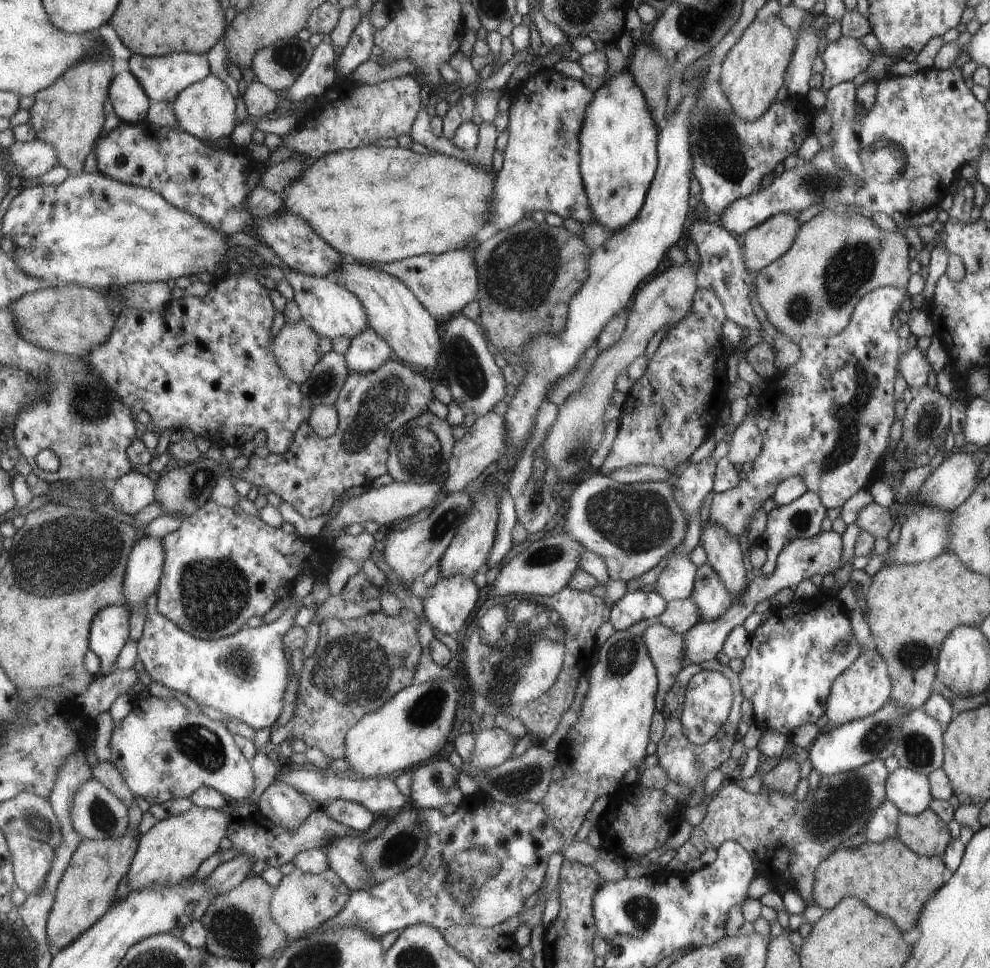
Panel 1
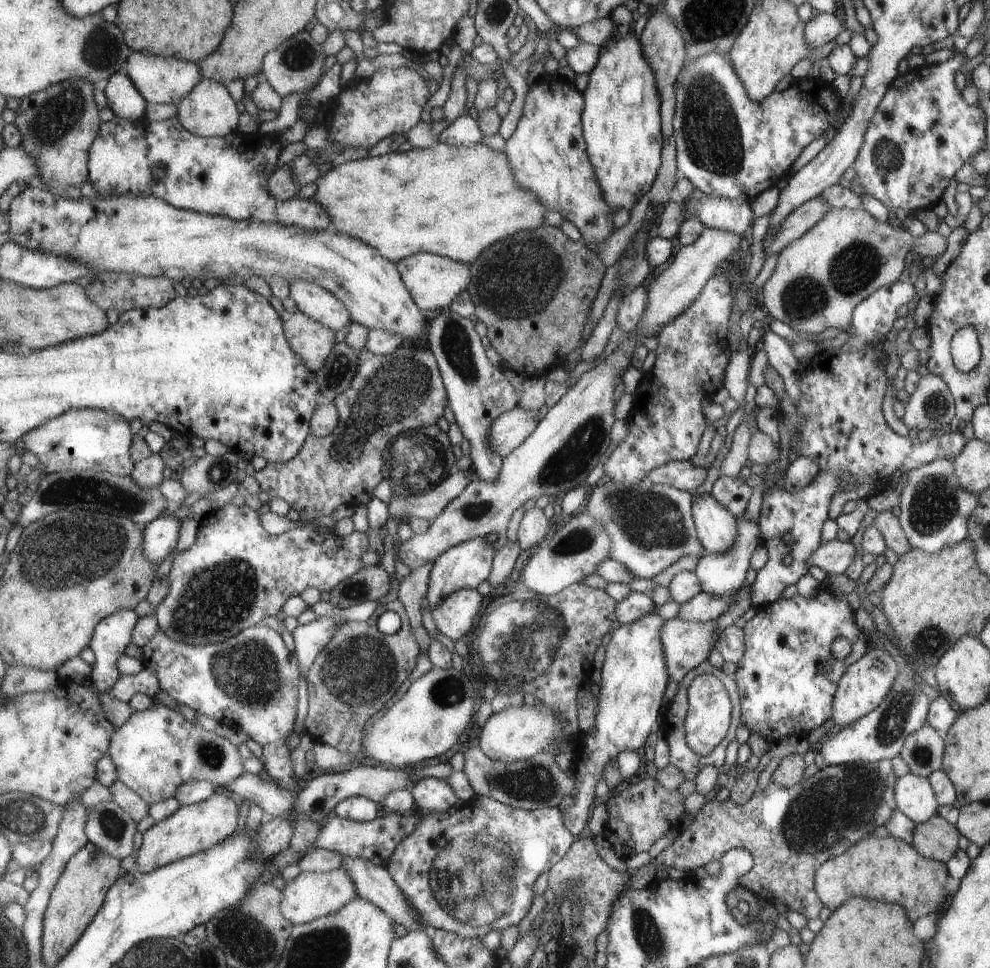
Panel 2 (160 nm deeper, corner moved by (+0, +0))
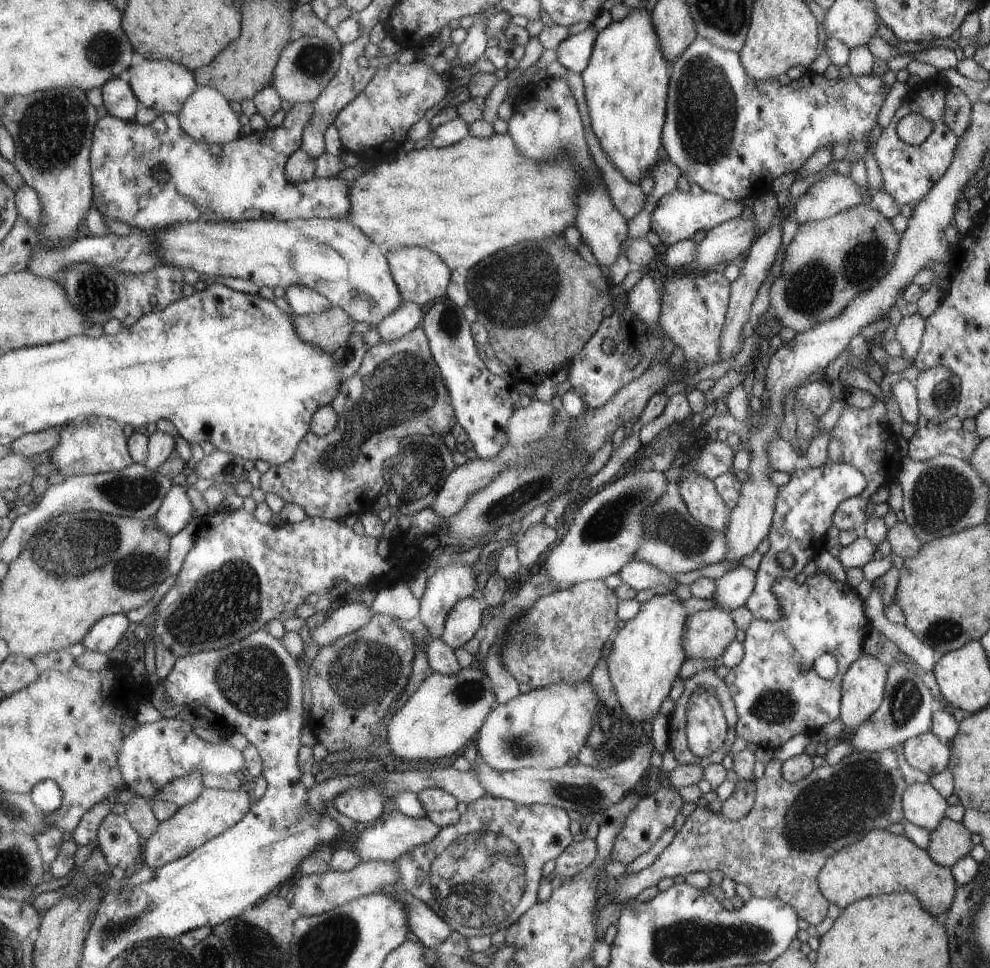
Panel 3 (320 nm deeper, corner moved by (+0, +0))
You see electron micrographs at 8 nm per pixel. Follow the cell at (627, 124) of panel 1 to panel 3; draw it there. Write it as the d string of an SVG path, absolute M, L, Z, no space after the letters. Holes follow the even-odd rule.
M630 8L624 18L611 21L603 30L596 33L587 66L580 72L591 130L612 165L625 180L633 184L639 184L643 175L654 170L653 164L658 160L661 126L664 126L663 116L667 110L665 94L668 94L669 66L665 62L650 16L651 13L644 8Z

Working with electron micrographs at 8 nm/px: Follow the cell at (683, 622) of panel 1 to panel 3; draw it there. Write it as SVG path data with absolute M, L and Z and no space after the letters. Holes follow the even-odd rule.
M737 565L716 579L716 592L712 594L719 609L731 610L733 614L743 608L755 586L755 571Z

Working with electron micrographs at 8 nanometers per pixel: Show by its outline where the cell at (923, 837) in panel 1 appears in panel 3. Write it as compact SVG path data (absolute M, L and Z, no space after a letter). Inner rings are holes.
M944 817L937 828L930 831L930 839L925 850L933 862L950 868L971 850L970 833L962 822L953 822Z

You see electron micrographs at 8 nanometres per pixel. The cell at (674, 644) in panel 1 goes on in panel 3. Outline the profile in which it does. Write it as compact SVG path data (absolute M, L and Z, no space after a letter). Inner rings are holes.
M719 608L699 610L688 617L682 635L682 647L691 658L692 667L698 660L719 658L725 647L735 639L735 628L735 614Z

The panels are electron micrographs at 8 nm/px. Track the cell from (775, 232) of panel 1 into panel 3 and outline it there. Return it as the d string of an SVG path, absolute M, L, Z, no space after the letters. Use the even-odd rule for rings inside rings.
M791 172L785 174L785 178L777 178L777 182L773 182L773 190L770 192L775 197L779 210L783 210L788 206L794 209L795 218L799 225L807 221L820 221L826 219L827 217L833 216L837 211L845 210L863 201L861 189L857 188L851 181L849 175L843 176L838 172L825 175L823 178L817 179L816 183L811 184L803 194L798 194L795 197L791 196L789 192L789 187L793 179L794 174Z

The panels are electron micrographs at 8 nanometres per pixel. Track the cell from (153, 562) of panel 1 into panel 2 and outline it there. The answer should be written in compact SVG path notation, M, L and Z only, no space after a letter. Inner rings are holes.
M164 515L144 526L144 549L148 559L158 565L177 548L182 519Z

